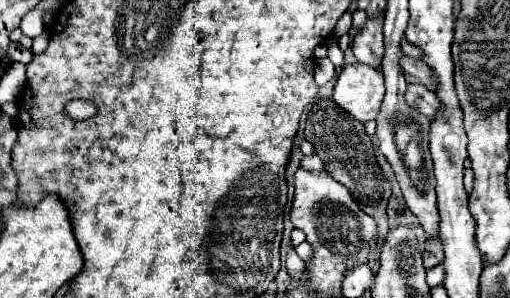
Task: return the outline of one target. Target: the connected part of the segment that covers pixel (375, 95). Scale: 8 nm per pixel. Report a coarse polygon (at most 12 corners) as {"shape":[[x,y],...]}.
{"shape":[[346,64],[334,102],[356,120],[376,120],[384,76],[366,64]]}

